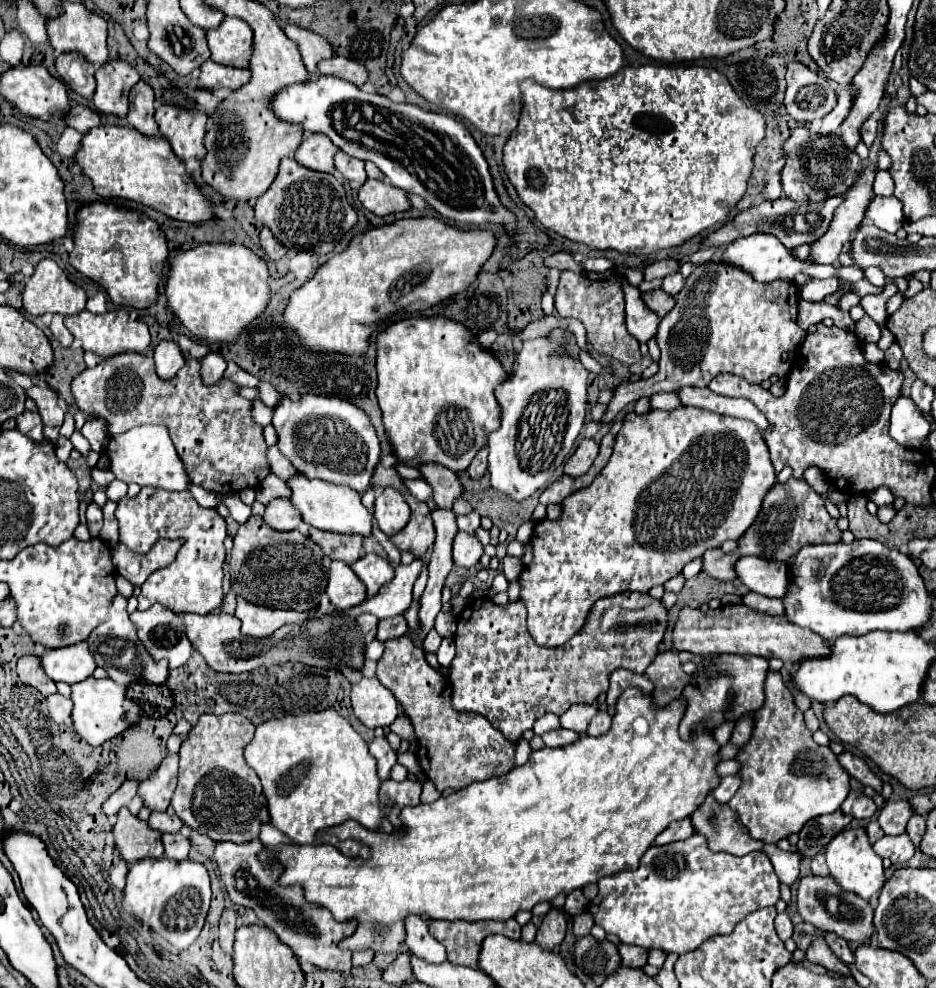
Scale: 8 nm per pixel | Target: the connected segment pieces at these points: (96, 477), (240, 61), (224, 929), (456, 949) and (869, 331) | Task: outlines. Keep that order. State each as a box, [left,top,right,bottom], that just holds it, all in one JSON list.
[[92,468,114,486],[206,18,252,68],[220,908,236,954],[428,918,522,968],[856,316,880,342]]

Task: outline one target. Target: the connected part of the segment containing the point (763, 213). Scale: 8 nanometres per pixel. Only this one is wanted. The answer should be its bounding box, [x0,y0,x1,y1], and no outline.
[702,196,842,250]

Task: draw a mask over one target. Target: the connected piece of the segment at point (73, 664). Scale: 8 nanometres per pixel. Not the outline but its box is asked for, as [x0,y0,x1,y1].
[42,642,96,682]

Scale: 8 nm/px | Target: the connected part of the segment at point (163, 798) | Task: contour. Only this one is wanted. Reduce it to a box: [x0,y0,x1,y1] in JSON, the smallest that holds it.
[138,754,178,810]

